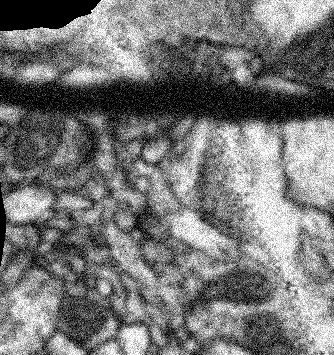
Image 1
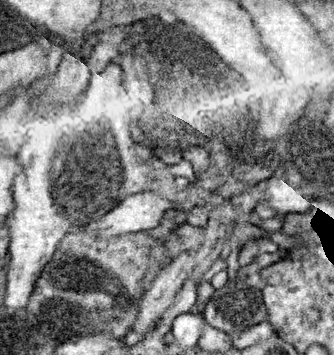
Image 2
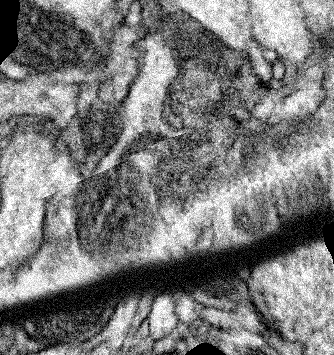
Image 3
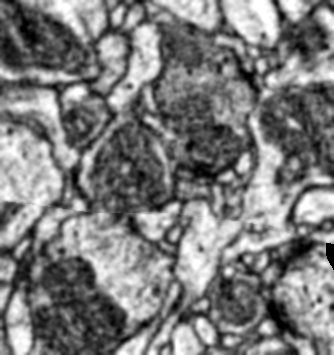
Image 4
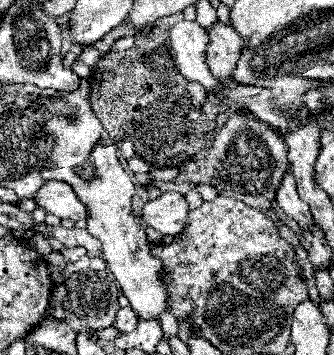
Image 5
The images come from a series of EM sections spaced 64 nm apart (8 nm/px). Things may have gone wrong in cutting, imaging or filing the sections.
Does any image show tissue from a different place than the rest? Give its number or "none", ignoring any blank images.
none

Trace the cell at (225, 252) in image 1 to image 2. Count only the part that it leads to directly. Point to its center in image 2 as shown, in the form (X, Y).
(140, 213)

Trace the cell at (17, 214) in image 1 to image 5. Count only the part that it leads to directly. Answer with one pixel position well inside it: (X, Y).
(56, 198)

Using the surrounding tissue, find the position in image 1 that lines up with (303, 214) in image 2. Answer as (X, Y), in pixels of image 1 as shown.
(18, 226)

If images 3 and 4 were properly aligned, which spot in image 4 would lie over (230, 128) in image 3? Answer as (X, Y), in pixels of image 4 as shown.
(250, 96)

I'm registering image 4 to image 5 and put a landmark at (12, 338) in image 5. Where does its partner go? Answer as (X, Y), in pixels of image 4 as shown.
(313, 342)

